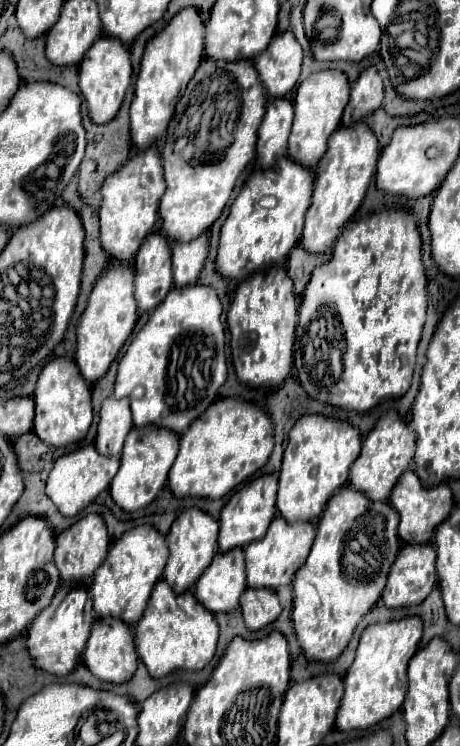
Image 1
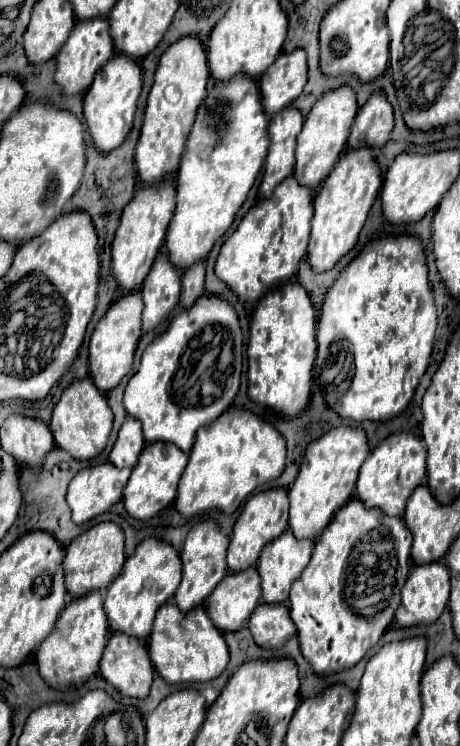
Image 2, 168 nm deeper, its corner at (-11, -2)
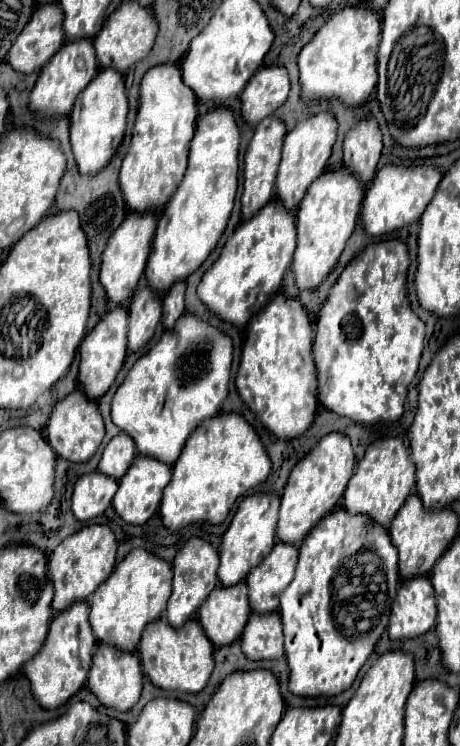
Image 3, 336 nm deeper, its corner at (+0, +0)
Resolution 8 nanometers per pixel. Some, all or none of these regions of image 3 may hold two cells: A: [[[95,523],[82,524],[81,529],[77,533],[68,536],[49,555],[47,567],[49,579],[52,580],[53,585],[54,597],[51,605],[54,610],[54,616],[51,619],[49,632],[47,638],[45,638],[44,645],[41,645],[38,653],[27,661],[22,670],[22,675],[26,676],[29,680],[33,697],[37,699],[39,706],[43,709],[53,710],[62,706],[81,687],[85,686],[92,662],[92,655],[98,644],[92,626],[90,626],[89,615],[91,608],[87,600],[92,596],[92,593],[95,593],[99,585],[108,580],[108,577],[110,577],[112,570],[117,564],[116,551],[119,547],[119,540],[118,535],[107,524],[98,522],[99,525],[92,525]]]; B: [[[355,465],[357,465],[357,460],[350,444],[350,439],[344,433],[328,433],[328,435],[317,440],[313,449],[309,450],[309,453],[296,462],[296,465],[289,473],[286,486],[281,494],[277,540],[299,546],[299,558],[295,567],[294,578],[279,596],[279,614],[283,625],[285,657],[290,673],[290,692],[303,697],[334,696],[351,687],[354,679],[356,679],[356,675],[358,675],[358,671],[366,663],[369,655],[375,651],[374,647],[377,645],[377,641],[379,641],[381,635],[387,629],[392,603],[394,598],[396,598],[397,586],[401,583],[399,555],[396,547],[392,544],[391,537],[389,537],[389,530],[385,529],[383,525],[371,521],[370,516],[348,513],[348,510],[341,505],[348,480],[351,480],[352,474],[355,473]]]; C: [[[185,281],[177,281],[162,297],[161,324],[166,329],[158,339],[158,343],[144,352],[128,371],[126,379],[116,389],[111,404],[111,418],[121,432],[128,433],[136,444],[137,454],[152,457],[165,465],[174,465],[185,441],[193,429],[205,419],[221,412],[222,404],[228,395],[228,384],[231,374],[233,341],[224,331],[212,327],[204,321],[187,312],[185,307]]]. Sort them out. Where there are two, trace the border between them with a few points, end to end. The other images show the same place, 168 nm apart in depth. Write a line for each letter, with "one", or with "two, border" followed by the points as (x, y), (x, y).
A: two, border (86, 600), (77, 600), (69, 604), (62, 611), (54, 613)
B: two, border (340, 505), (327, 512), (299, 545)
C: two, border (186, 312), (175, 321), (171, 328), (166, 330)

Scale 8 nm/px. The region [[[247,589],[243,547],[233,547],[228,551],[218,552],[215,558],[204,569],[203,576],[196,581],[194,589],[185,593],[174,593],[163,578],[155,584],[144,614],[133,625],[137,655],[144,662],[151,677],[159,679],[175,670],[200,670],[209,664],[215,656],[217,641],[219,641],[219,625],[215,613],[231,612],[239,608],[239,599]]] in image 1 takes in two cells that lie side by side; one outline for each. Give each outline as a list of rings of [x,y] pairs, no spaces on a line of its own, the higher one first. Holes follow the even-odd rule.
[[[243,547],[218,552],[196,581],[197,601],[212,614],[239,608],[239,599],[247,589]]]
[[[163,578],[155,584],[144,614],[141,614],[139,621],[133,625],[137,655],[139,660],[144,662],[151,677],[159,679],[175,670],[200,670],[209,664],[215,656],[217,641],[219,641],[219,625],[215,614],[208,612],[208,609],[197,601],[194,589],[185,593],[174,593]]]

